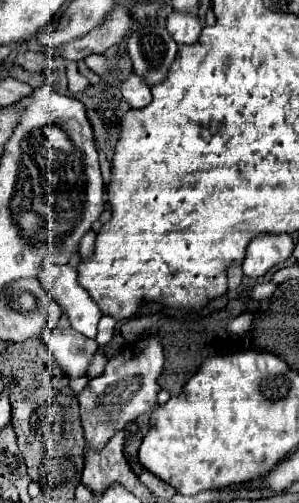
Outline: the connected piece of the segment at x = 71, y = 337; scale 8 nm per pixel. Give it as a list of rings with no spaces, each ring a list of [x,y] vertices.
[[[50,327],[50,329],[52,331],[46,331],[44,341],[54,353],[56,363],[64,369],[70,381],[84,377],[98,349],[98,343],[94,339],[86,339],[74,329],[66,329],[66,331],[60,331],[58,327]]]

